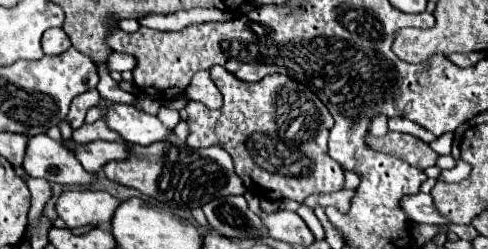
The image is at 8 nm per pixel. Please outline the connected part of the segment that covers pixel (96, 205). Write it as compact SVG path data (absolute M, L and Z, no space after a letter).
M63 190L55 202L55 212L69 228L77 228L77 226L85 226L85 224L99 226L101 222L111 220L117 206L119 206L119 200L113 198L105 190Z

